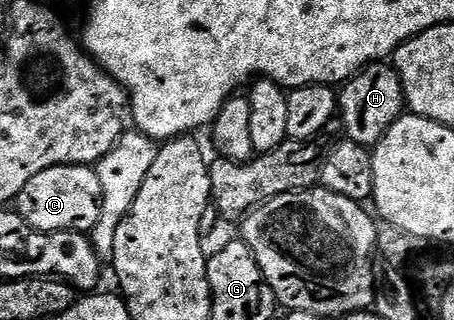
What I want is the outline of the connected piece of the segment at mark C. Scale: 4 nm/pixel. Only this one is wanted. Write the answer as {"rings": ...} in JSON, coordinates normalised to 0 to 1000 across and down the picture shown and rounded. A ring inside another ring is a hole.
{"rings":[[[128,513],[97,531],[44,594],[35,659],[90,725],[187,725],[198,731],[222,675],[220,559],[205,522],[185,513]]]}

